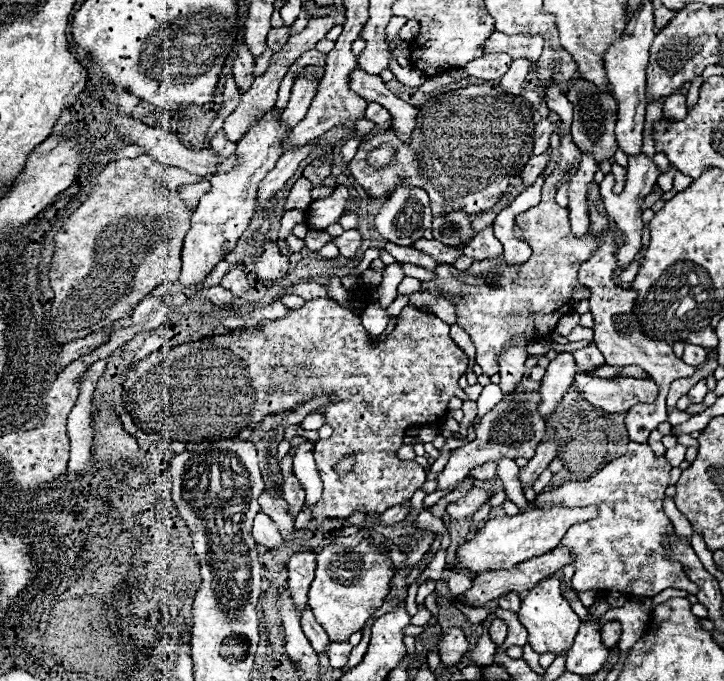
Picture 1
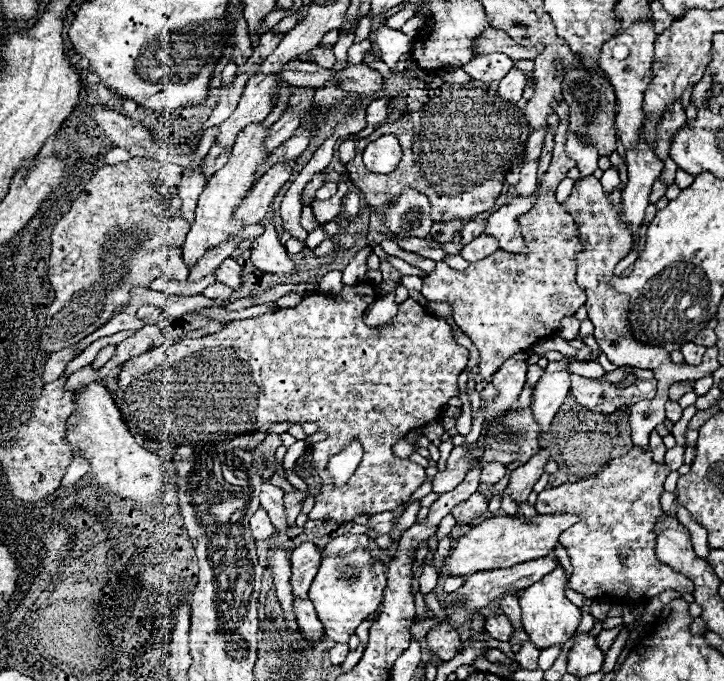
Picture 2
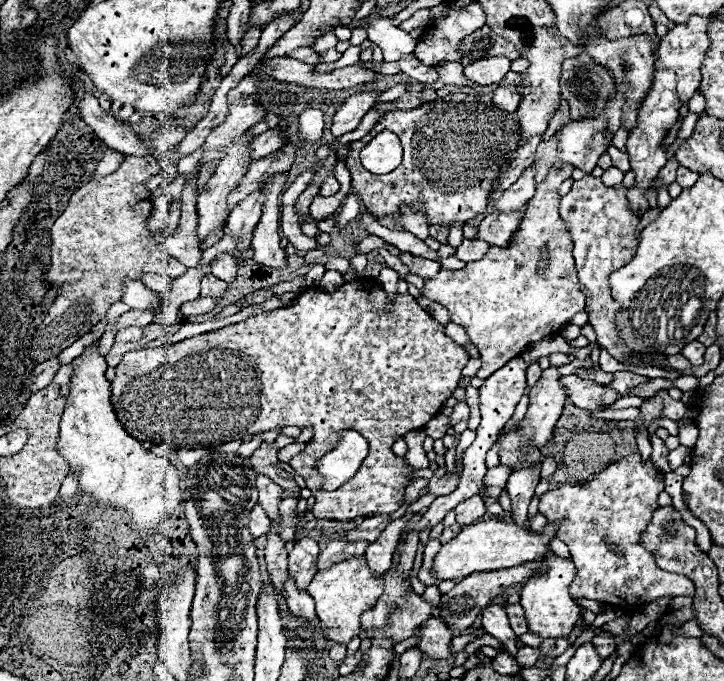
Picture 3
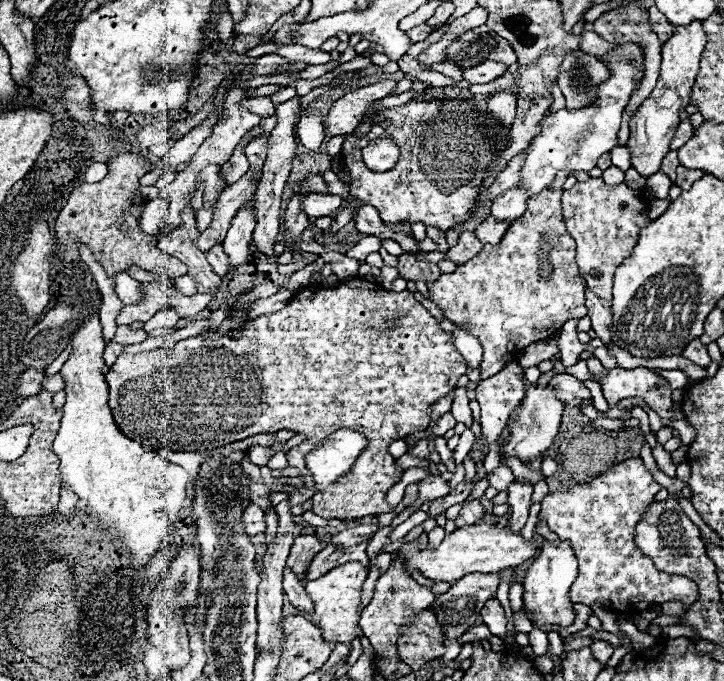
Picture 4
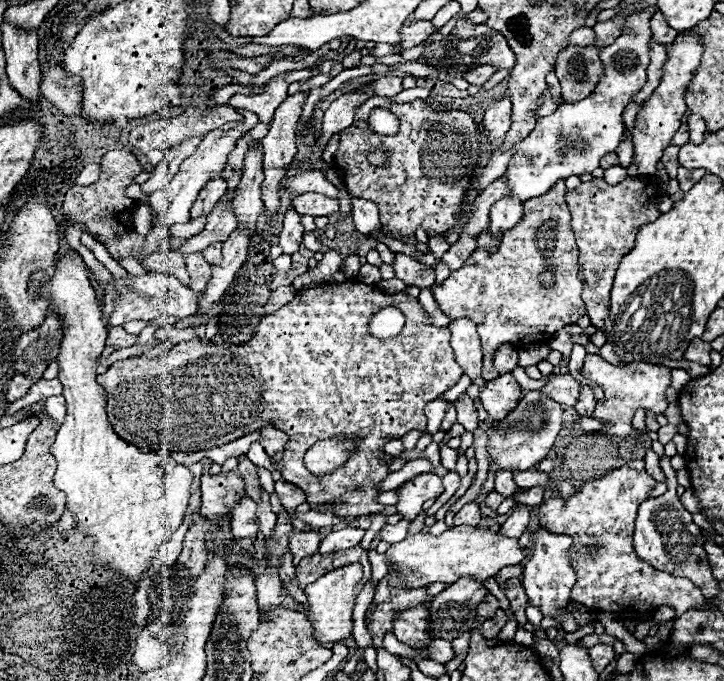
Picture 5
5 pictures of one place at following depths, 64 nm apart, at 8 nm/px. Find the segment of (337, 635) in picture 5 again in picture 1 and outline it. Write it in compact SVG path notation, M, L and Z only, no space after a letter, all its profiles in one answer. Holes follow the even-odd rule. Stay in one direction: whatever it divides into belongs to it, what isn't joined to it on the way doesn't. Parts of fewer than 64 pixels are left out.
M370 538L354 548L326 544L322 552L318 552L316 578L308 592L308 606L332 642L346 642L352 632L362 630L364 622L384 604L394 570L390 550L374 544Z

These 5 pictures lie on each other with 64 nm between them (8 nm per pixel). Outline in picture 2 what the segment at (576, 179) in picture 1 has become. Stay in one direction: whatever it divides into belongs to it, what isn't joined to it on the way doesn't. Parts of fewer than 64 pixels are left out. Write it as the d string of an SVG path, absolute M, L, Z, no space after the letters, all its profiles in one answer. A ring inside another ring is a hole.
M568 132L566 136L566 150L568 150L568 156L572 160L576 160L576 166L580 170L580 178L586 178L586 176L592 176L594 170L598 168L598 150L594 146L584 146L584 142Z

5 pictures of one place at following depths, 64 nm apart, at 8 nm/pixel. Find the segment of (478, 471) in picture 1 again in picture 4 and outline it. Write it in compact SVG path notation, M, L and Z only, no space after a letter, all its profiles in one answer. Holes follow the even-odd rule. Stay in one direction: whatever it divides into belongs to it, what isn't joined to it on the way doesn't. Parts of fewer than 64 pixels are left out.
M498 466L492 474L488 474L486 476L488 478L488 484L492 486L492 488L496 488L496 490L508 490L508 484L514 480L514 476L512 476L512 470L508 468L508 466Z

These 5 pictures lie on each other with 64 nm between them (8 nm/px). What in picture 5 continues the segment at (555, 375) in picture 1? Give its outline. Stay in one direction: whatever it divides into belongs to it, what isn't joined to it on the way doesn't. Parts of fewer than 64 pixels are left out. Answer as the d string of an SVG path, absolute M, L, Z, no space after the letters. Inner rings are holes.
M530 390L522 396L518 406L498 424L498 428L488 438L490 460L500 470L528 470L530 466L542 462L554 440L560 432L562 424L562 406L556 404L550 396L544 396L540 390Z

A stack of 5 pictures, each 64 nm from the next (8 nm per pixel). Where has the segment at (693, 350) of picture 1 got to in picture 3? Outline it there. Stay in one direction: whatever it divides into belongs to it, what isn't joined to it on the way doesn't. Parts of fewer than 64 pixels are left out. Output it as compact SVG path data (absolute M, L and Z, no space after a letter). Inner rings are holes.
M694 340L692 344L686 344L682 350L682 356L690 360L692 366L700 366L704 362L704 350L706 346L702 346L698 340Z

